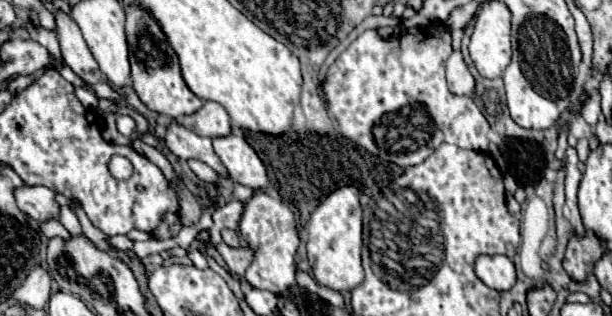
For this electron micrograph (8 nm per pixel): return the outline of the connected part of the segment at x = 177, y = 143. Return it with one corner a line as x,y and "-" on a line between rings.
171,123
167,127
167,135
165,135
165,145
169,151
173,151
177,157
181,159
197,159
207,163
211,169
217,171
217,175
221,177
229,177
227,169
221,165
221,159
215,155
211,139
209,137
201,137
177,123

